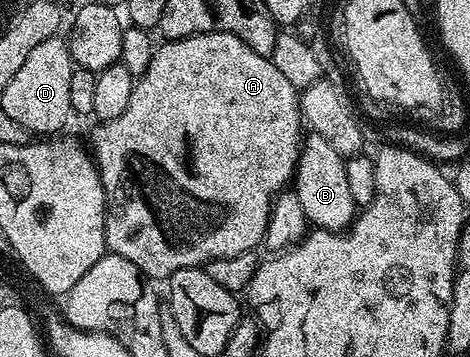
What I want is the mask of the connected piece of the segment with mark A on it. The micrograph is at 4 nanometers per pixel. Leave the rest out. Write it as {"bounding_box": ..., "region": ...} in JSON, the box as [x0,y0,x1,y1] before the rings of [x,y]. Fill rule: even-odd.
{"bounding_box":[92,32,304,279],"region":[[[211,32],[194,34],[190,38],[163,41],[155,49],[152,60],[143,74],[137,75],[128,108],[107,122],[99,121],[94,130],[92,157],[98,164],[98,175],[106,197],[106,249],[109,253],[132,260],[147,279],[169,279],[177,270],[205,267],[207,262],[228,256],[240,256],[240,252],[257,251],[269,224],[270,209],[274,198],[291,185],[298,163],[298,151],[302,149],[304,123],[298,103],[300,91],[277,70],[269,58],[252,52],[244,40],[235,34]]]}

